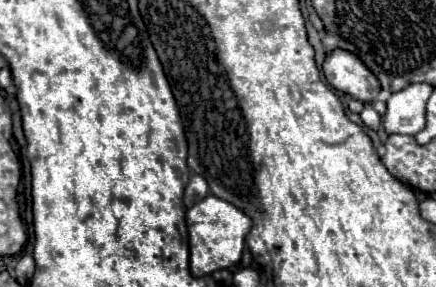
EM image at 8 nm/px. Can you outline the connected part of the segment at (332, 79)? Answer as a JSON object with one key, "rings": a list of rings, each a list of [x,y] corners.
{"rings":[[[346,49],[330,51],[326,55],[322,71],[326,81],[334,89],[352,95],[354,99],[360,99],[366,103],[378,97],[380,83],[376,75],[352,51],[346,51]]]}

